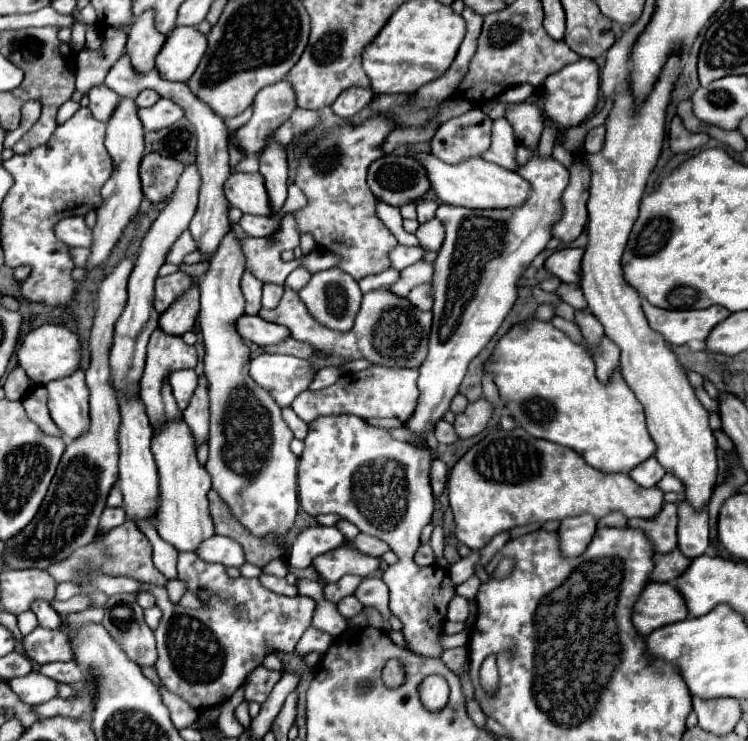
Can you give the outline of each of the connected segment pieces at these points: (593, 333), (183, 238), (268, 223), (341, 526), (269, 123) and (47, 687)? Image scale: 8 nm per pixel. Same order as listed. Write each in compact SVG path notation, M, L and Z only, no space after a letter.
M590 310L576 312L576 324L580 326L584 340L586 340L590 346L598 346L600 340L604 338L604 328L602 328L602 324L590 314Z
M184 230L184 232L178 236L178 240L172 244L170 252L166 254L166 262L170 262L170 264L182 264L182 258L184 258L186 254L194 252L194 250L196 250L194 238L190 236L190 230Z
M244 214L240 218L240 226L248 236L270 236L278 230L280 222L278 218L272 216L252 216L252 214Z
M338 520L338 522L336 522L336 528L346 536L346 540L348 540L348 542L352 542L352 540L354 540L354 536L358 536L358 534L360 534L360 530L358 530L352 522L348 522L348 520Z
M288 80L262 88L252 104L252 118L232 134L232 144L242 152L258 152L268 136L280 128L296 108L294 92Z
M30 672L26 676L12 678L8 684L18 694L18 698L24 700L30 706L44 704L44 702L52 700L58 694L58 690L56 690L58 682L48 680L48 676L42 676L38 672Z

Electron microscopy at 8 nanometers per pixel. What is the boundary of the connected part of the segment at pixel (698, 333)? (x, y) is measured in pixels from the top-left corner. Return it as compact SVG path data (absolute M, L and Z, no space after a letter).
M642 300L642 310L652 330L660 332L666 342L674 346L704 342L710 330L730 314L722 306L710 306L706 310L664 310L648 304L646 300Z

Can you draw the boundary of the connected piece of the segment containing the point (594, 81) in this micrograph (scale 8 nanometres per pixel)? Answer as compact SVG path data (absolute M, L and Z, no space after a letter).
M582 58L574 64L564 66L560 72L548 76L544 82L546 94L544 94L544 114L550 122L566 128L566 126L578 126L586 120L586 116L594 110L598 102L598 66L590 58Z

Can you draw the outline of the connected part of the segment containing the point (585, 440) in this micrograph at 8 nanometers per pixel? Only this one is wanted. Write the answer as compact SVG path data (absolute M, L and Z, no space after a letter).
M530 320L512 326L498 340L492 356L484 362L484 372L494 376L494 384L500 390L502 402L508 414L514 416L516 424L520 424L534 438L544 438L554 444L574 448L582 454L586 464L594 468L602 468L606 472L630 472L634 466L648 460L656 452L656 444L646 430L642 404L638 404L634 392L630 392L620 372L614 374L612 382L602 384L594 374L594 358L590 350L572 342L550 322Z

